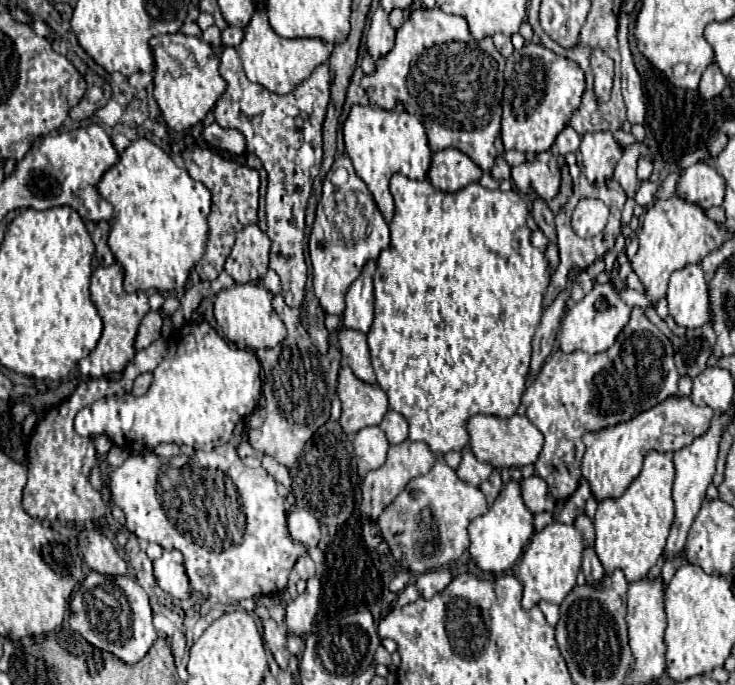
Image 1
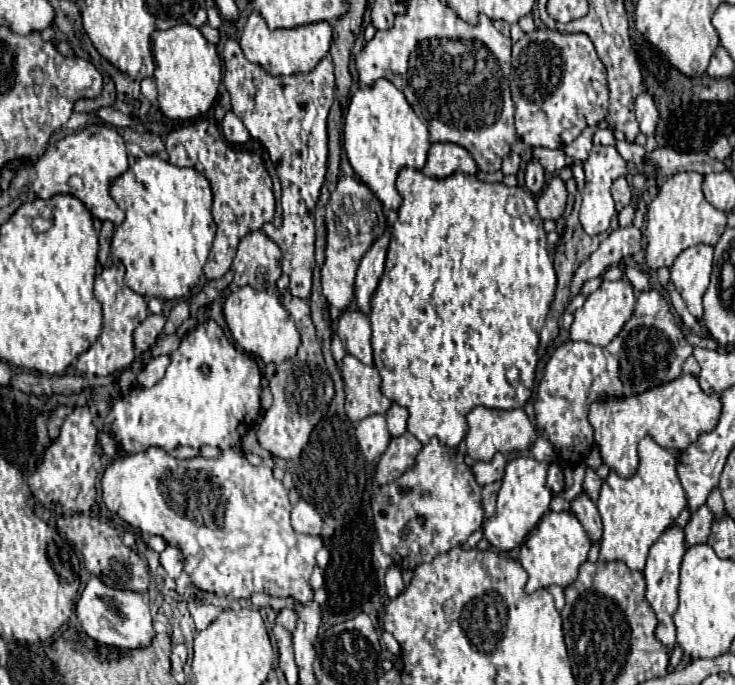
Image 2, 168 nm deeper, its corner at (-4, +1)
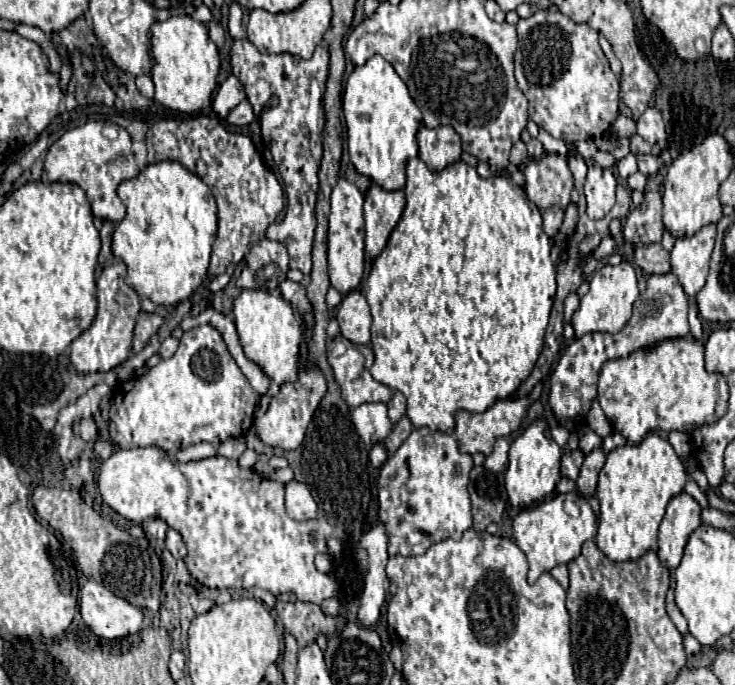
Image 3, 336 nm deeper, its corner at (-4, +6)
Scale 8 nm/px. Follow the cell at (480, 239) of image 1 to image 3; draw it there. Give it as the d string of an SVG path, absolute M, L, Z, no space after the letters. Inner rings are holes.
M410 159L406 163L406 207L400 217L400 223L392 231L388 245L384 247L384 253L374 261L372 271L368 275L368 291L366 301L372 311L372 351L376 355L376 361L370 369L372 377L400 393L408 399L408 419L414 427L428 427L432 431L452 433L454 431L454 415L460 409L466 409L470 413L482 413L486 411L494 401L508 399L514 395L520 385L530 375L544 341L544 331L548 325L550 307L556 295L556 267L550 259L550 237L542 229L542 215L540 209L528 199L522 187L514 185L506 177L478 177L476 169L466 165L464 161L456 161L448 165L442 171L430 171L422 159Z

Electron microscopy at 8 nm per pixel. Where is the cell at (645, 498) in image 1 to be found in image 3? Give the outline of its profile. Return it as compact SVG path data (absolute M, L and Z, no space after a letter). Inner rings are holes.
M648 433L640 445L624 445L616 447L608 457L598 477L596 497L600 501L600 523L598 523L598 535L596 545L598 549L610 559L610 561L634 561L640 559L646 551L656 549L656 535L658 525L664 517L666 505L672 497L680 495L684 491L684 485L688 481L688 473L682 467L682 461L678 459L672 445L662 439L656 433Z

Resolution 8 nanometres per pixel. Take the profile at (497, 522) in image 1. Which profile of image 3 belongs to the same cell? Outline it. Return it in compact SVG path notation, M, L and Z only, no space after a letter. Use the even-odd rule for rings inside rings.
M540 419L532 423L512 445L508 451L508 469L506 469L506 491L508 491L508 503L516 509L530 507L538 501L548 499L554 493L556 483L560 481L560 447L544 437L544 431L548 429L548 421Z

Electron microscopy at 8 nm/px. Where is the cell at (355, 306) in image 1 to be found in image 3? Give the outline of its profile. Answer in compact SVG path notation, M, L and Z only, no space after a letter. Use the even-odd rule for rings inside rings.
M372 185L366 203L364 203L364 219L366 219L366 259L374 261L386 247L392 229L402 217L406 197L400 191L384 191L378 185Z

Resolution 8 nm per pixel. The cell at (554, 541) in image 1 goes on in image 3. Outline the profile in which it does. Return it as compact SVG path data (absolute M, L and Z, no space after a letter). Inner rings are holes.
M576 493L554 495L534 507L520 511L518 517L514 519L514 539L516 539L516 545L528 557L528 565L530 565L528 583L534 585L542 573L548 573L556 565L570 563L572 559L576 559L582 551L582 543L588 539L594 539L596 529L598 529L598 525L596 525L596 517L590 509L590 503L582 497L578 497ZM572 503L574 503L576 511L568 509L568 505L572 505Z

